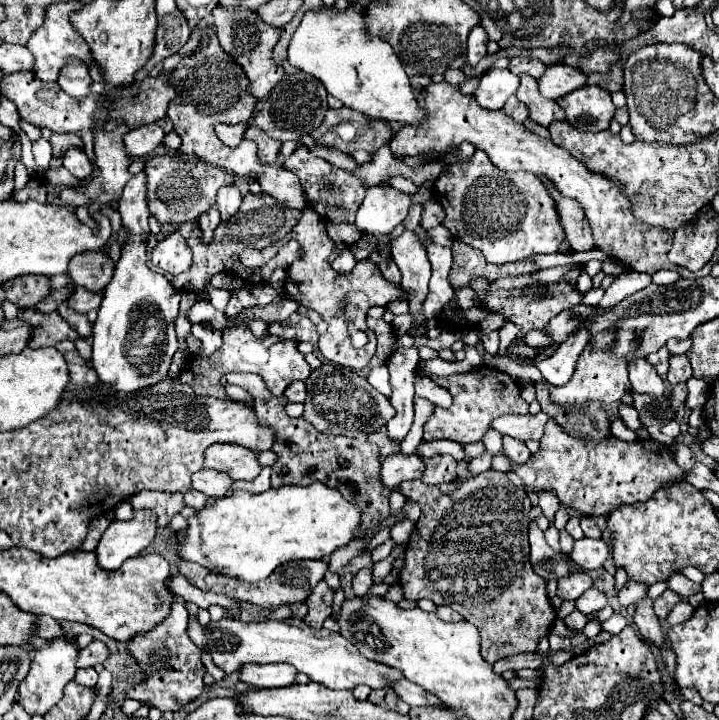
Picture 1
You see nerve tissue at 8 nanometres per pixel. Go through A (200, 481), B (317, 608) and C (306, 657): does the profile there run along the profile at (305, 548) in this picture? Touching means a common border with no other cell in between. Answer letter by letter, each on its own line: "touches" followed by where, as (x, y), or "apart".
A: touches (221, 495)
B: apart
C: apart

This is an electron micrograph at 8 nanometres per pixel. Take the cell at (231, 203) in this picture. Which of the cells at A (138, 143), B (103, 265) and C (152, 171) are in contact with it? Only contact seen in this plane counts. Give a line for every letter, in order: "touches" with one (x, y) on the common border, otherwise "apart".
A: apart
B: apart
C: touches (219, 189)

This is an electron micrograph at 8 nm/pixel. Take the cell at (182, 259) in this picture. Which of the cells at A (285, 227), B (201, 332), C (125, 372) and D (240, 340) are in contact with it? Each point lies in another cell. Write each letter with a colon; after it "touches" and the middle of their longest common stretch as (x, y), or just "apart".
A: touches (186, 243)
B: apart
C: touches (160, 271)
D: apart

